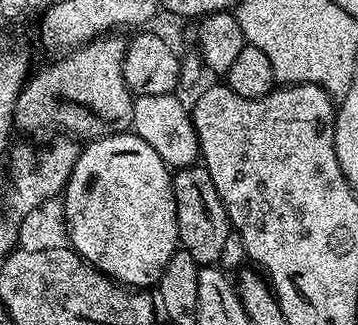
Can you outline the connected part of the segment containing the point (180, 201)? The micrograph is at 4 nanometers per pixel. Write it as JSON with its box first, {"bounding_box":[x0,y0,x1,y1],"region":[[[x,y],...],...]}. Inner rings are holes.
{"bounding_box":[172,164,231,267],"region":[[[194,164],[178,169],[172,175],[172,180],[178,243],[200,267],[220,263],[229,238],[231,242],[231,227],[227,212],[223,208],[223,200],[219,200],[219,192],[215,192],[215,183],[211,176],[204,165]]]}

